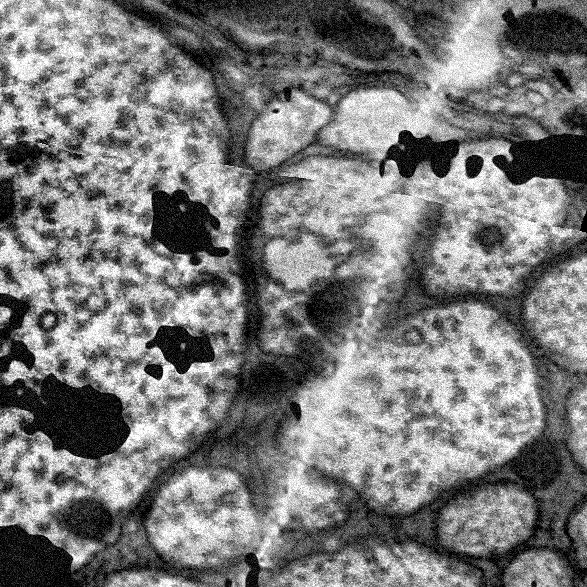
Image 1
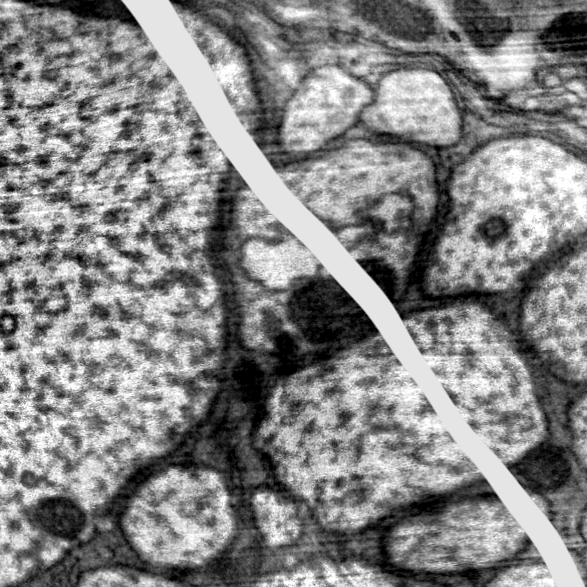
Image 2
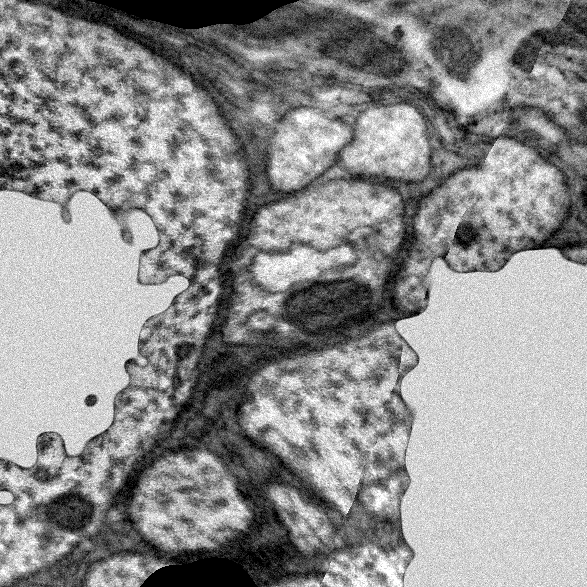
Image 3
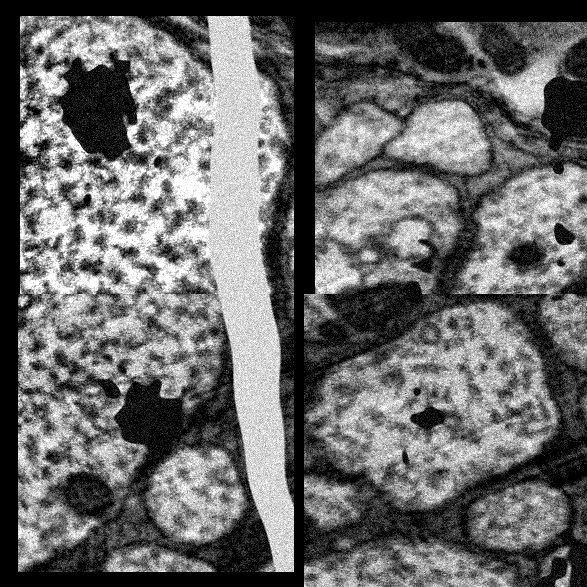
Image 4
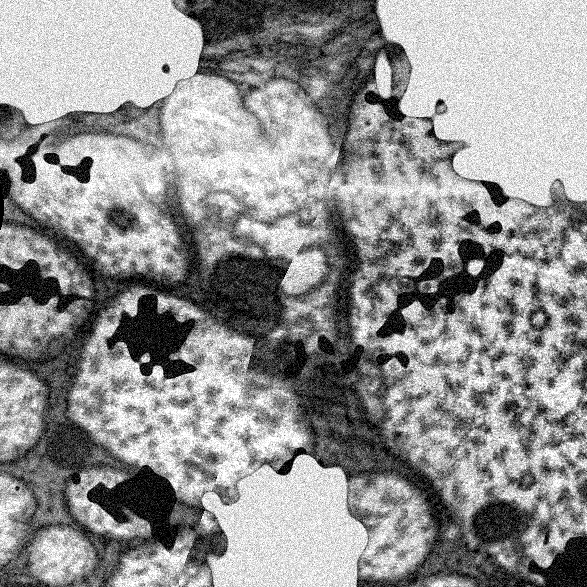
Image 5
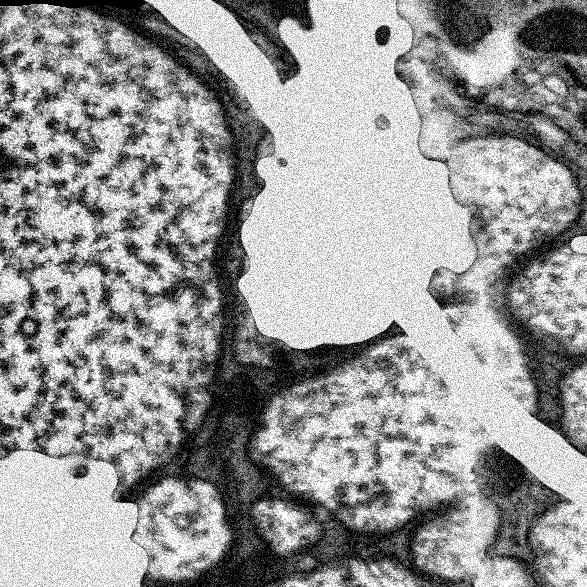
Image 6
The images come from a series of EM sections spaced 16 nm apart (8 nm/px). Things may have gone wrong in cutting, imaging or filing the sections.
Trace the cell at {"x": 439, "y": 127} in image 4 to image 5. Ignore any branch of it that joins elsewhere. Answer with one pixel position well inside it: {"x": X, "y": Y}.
{"x": 201, "y": 108}

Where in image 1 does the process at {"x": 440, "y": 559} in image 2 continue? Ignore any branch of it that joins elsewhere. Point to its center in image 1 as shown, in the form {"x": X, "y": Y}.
{"x": 496, "y": 519}

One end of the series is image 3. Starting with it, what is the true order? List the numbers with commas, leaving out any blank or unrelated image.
3, 5, 6, 2, 1, 4

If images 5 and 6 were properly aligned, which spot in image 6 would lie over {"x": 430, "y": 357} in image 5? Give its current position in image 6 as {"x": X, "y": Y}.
{"x": 140, "y": 366}

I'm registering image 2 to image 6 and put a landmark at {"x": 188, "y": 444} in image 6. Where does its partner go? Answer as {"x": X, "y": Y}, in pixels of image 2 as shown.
{"x": 195, "y": 432}

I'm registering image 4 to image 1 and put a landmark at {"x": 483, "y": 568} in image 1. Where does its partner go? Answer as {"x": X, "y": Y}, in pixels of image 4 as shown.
{"x": 519, "y": 564}

